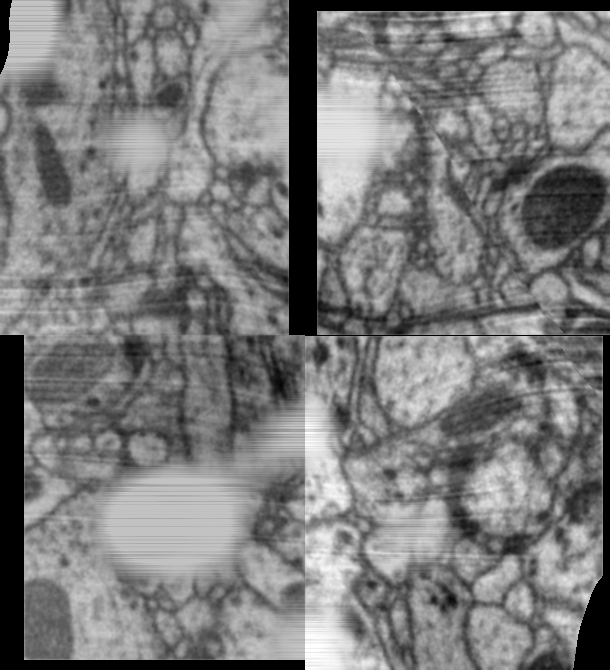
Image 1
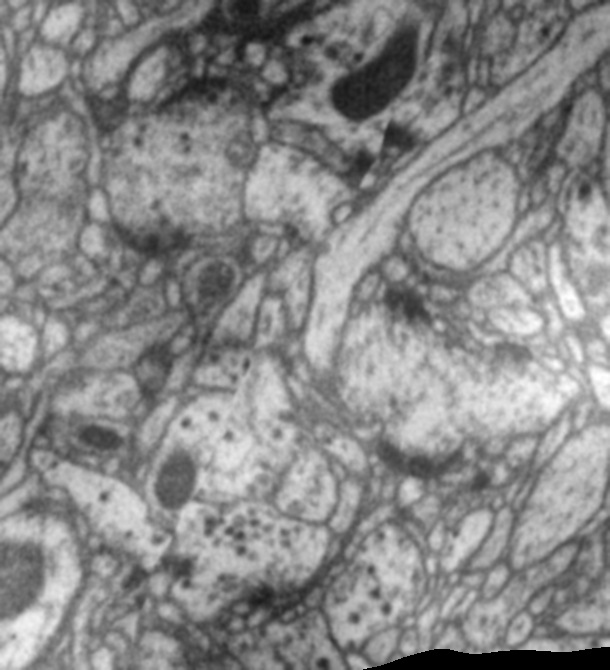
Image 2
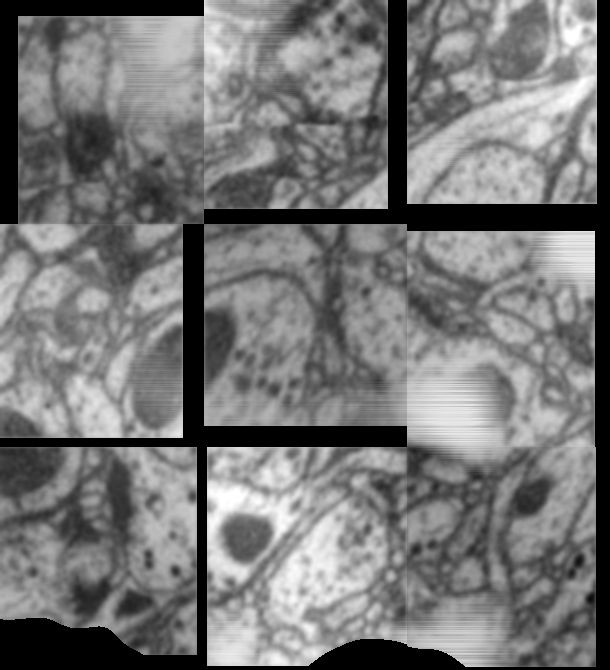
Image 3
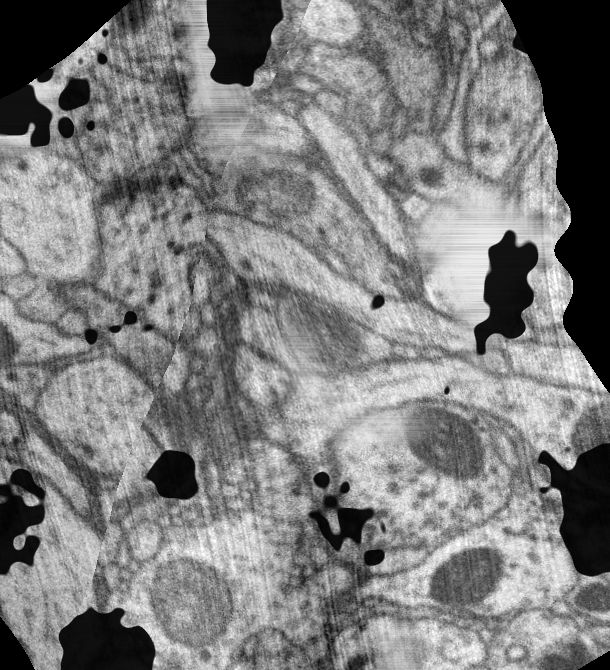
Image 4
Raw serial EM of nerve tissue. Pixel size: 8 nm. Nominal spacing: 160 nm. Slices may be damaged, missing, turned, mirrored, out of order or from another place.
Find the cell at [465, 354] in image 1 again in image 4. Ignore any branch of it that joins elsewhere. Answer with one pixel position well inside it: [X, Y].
[101, 415]

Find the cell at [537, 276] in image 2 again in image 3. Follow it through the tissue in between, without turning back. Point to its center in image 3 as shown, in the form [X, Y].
[546, 280]

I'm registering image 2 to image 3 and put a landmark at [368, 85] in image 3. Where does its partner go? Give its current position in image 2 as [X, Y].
[416, 96]

